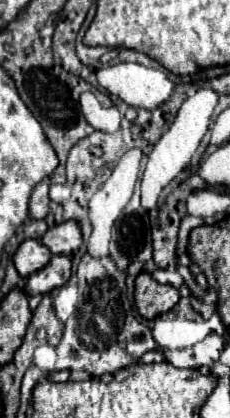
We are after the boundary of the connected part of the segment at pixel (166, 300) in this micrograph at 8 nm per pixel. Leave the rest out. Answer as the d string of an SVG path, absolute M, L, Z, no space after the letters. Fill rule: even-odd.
M141 273L135 279L135 285L135 303L145 319L155 319L167 313L179 301L179 291L173 285L163 285L149 273Z

